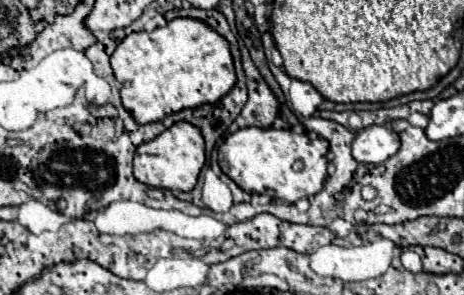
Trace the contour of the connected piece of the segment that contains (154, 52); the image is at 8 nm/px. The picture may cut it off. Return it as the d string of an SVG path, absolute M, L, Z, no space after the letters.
M175 18L151 32L131 32L113 52L111 66L121 86L123 106L139 124L157 122L163 120L167 114L185 108L197 108L207 102L213 104L237 84L229 42L219 32L215 32L207 22L197 18Z

